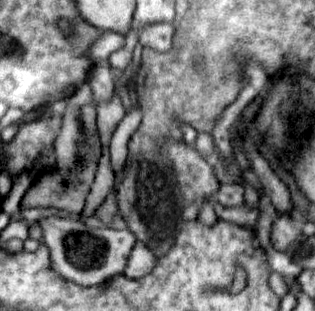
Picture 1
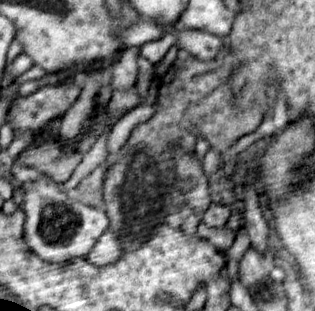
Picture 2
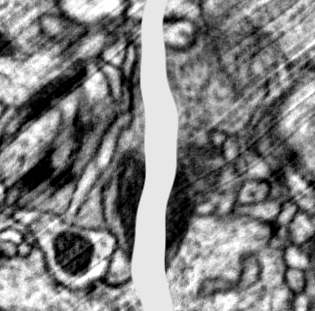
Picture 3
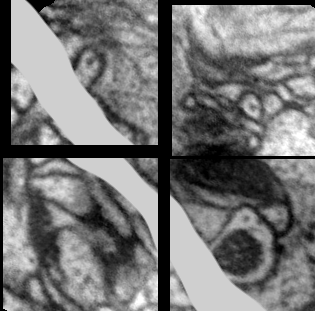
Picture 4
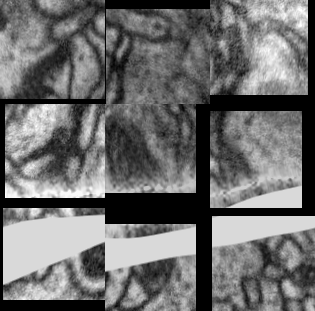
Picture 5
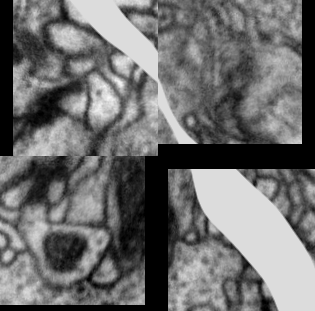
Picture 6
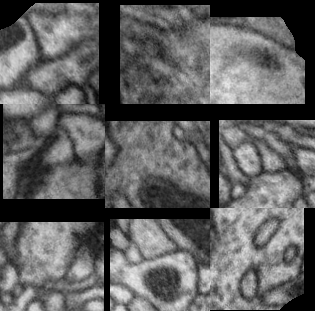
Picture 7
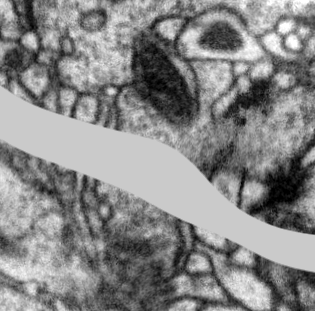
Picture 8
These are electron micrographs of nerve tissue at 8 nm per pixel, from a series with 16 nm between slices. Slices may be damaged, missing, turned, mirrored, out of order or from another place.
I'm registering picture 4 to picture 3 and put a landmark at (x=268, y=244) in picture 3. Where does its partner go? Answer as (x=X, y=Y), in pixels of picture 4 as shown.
(x=309, y=115)

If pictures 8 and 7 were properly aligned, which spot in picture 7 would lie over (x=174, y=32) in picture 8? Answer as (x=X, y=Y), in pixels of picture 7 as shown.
(x=202, y=278)

